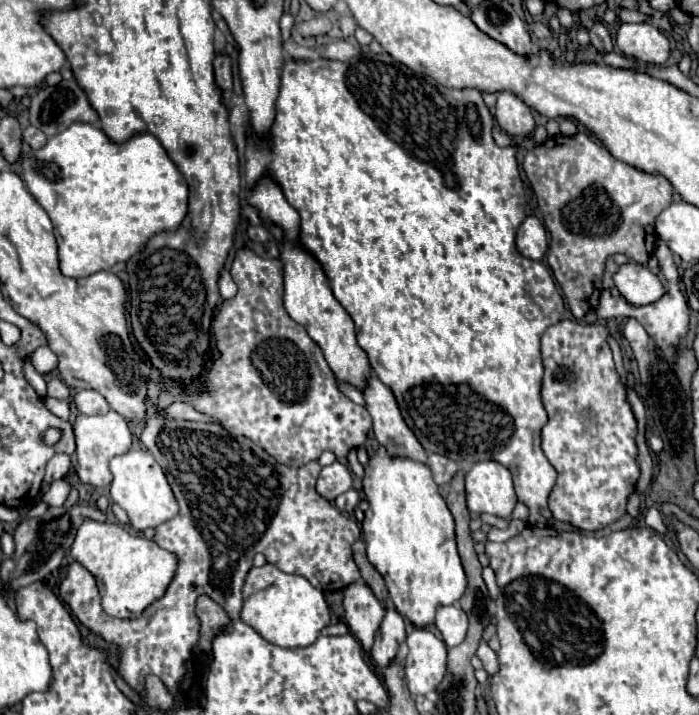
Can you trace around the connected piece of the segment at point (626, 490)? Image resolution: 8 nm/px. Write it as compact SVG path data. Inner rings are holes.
M561 320L549 326L541 336L543 354L543 404L549 422L541 430L541 448L547 460L557 470L559 478L549 494L549 510L555 520L569 522L571 526L595 532L617 522L625 514L627 498L635 490L639 478L637 464L637 422L627 402L627 388L615 370L611 348L607 344L609 330L601 324L579 324L575 320Z

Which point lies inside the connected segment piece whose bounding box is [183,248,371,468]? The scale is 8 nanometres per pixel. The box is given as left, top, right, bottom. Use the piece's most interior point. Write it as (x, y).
(269, 382)

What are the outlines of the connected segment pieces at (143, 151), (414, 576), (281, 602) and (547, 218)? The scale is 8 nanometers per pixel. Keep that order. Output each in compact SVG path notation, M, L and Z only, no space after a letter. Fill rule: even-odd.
M75 122L65 132L51 136L43 148L21 154L21 170L29 192L53 222L61 272L69 278L111 270L117 262L125 262L143 250L143 244L155 234L177 230L187 216L187 182L159 140L149 132L115 144L99 126Z
M383 446L375 450L365 466L363 476L363 492L369 502L369 510L363 520L363 542L367 546L367 558L375 566L375 570L383 576L389 596L401 616L407 616L417 628L425 628L433 624L435 610L439 604L457 602L467 586L465 572L455 546L455 524L453 516L445 504L445 500L437 492L437 484L433 482L431 470L411 458L389 456Z
M265 564L261 568L251 568L245 578L241 620L275 646L299 648L311 646L329 624L329 606L321 590L311 586L307 578L285 574L277 566Z
M583 132L575 136L549 138L541 146L529 150L523 162L523 170L533 186L543 222L551 234L547 262L569 302L573 316L581 320L599 304L599 296L603 292L605 262L609 256L625 254L639 264L647 264L657 246L655 218L663 208L671 204L673 186L663 176L651 176L625 162L619 162L601 142L595 142L589 134Z

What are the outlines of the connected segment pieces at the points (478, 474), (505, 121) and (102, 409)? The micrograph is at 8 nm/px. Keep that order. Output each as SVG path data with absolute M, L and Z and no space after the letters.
M493 460L477 462L467 472L465 492L467 508L473 514L487 512L501 518L509 518L517 504L511 472Z
M511 92L497 94L495 120L509 136L527 136L535 128L531 108Z
M79 390L73 398L81 414L107 414L109 404L97 390Z

